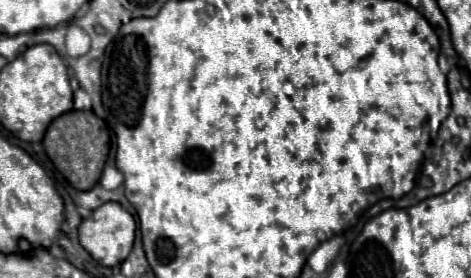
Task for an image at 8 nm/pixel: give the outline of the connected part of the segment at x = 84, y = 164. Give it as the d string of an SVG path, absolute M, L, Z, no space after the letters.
M70 110L68 114L62 114L56 118L46 136L44 136L44 148L48 158L54 162L58 172L76 188L76 190L90 190L100 180L106 156L110 152L110 130L104 120L100 120L94 112L80 112Z

